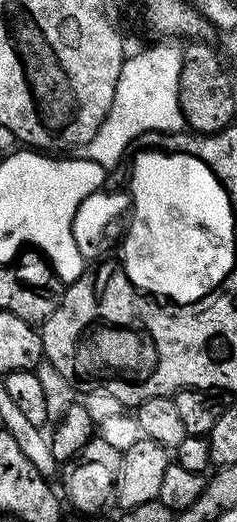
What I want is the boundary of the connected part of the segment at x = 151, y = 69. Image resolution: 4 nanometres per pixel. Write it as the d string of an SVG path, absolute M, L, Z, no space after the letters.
M154 47L151 51L142 51L123 62L120 77L116 85L116 97L112 101L112 109L108 117L100 125L96 137L88 141L84 148L85 158L96 161L96 165L113 169L122 159L122 154L133 144L135 139L146 135L149 131L181 131L184 127L180 101L178 100L178 78L182 68L182 52L174 47Z

